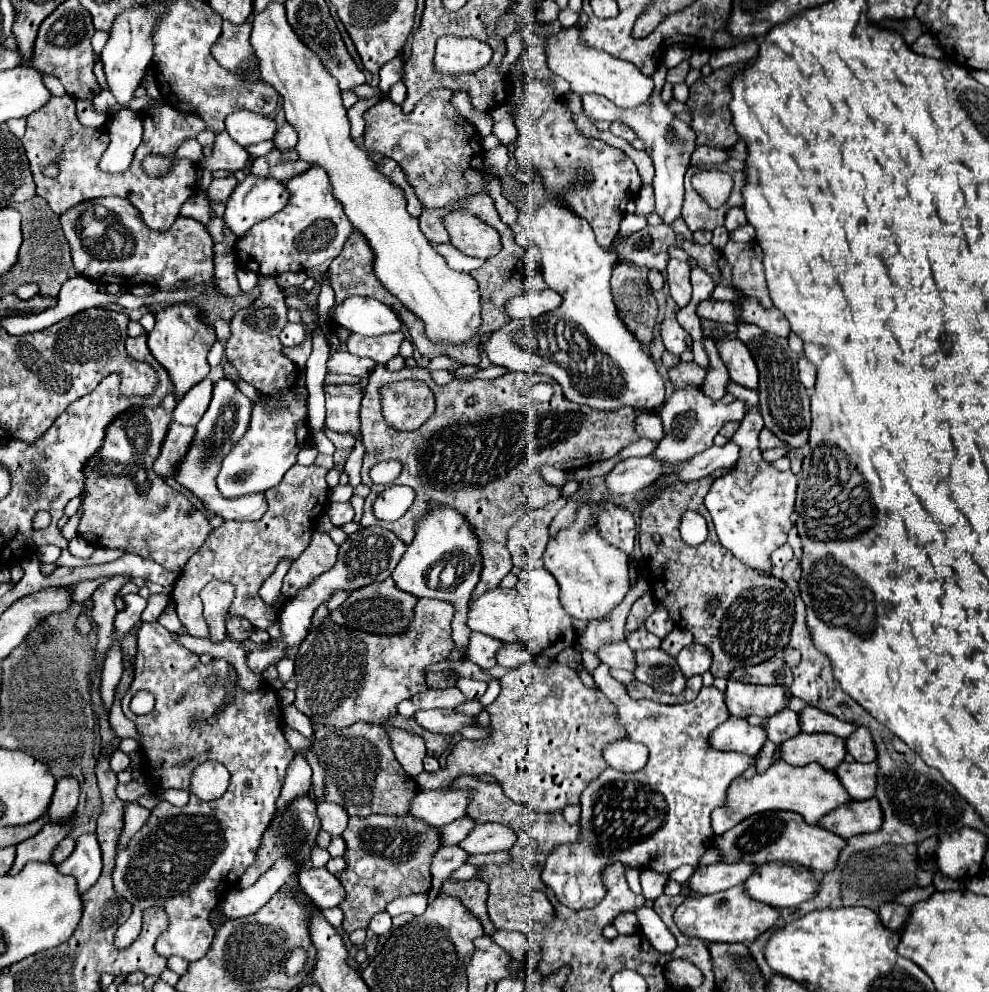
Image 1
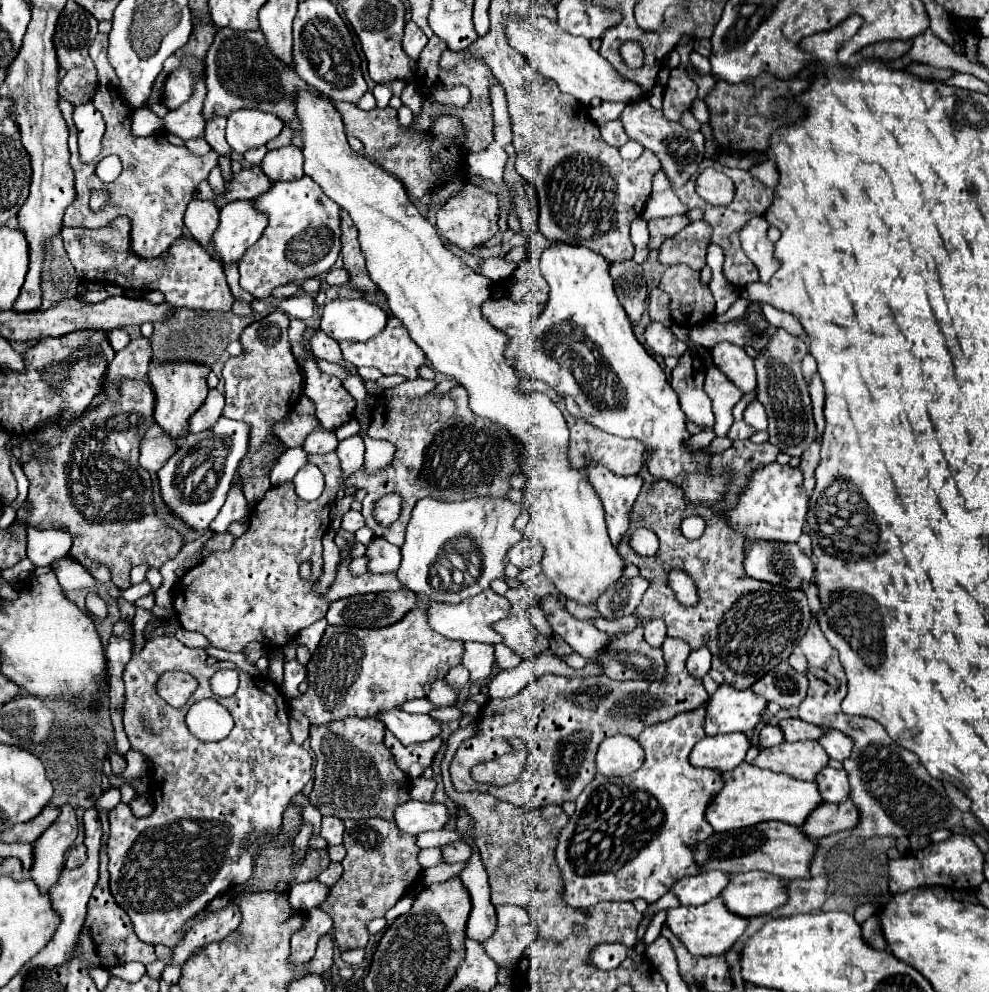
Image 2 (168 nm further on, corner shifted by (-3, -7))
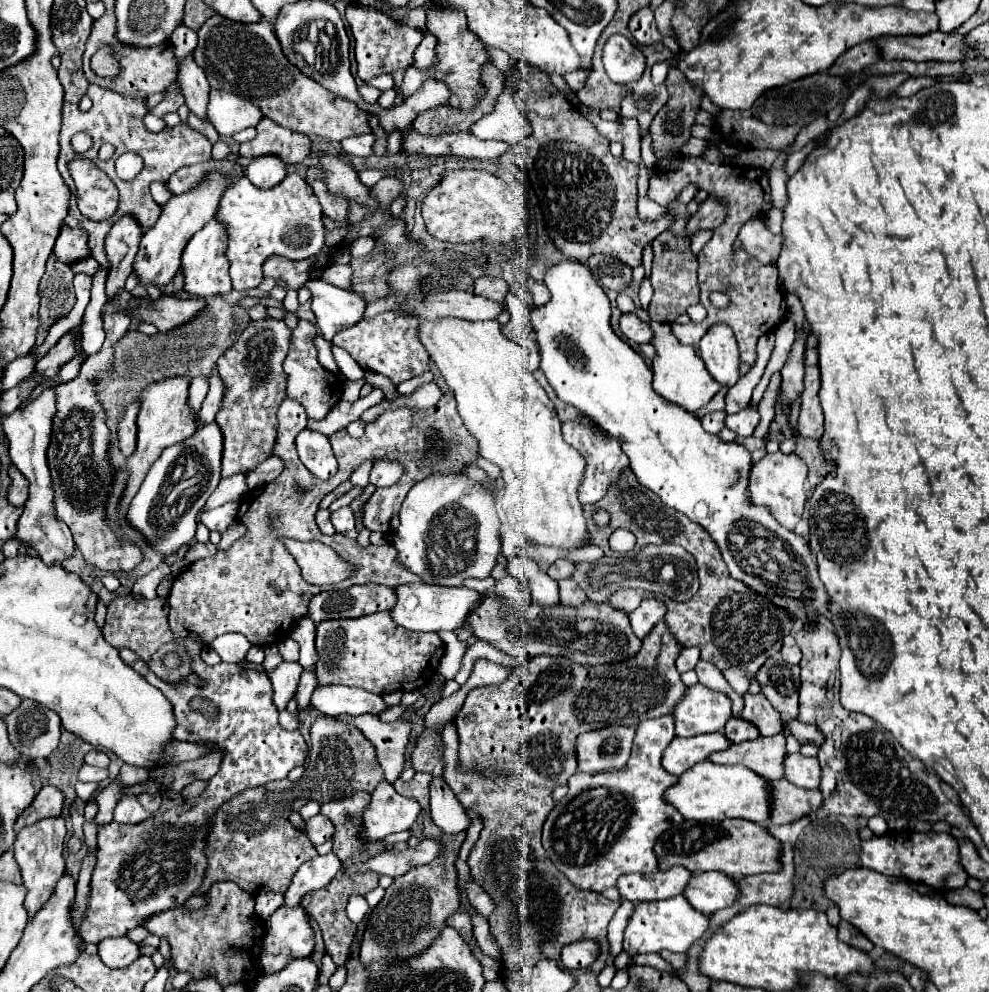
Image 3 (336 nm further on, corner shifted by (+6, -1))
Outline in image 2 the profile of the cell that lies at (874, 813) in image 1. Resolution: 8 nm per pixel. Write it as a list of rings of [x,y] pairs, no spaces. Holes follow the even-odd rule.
[[[850,800],[844,802],[822,802],[818,804],[802,824],[802,832],[808,838],[820,838],[834,834],[836,830],[846,830],[852,828],[854,822],[858,822],[858,812],[854,806],[850,806]]]

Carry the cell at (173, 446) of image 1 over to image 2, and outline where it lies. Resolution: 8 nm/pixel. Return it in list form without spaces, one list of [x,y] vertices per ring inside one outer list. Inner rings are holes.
[[[150,426],[140,440],[140,464],[148,472],[158,472],[176,448],[178,446],[170,446],[170,442],[162,438],[162,430],[158,430],[158,426]]]

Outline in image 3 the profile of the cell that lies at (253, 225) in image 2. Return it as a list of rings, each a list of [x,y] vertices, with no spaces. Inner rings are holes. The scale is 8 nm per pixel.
[[[217,216],[189,240],[189,244],[181,256],[181,268],[185,274],[187,292],[199,294],[199,296],[213,296],[213,294],[227,294],[231,290],[229,258],[225,256],[225,244],[227,244],[227,232],[219,224]]]

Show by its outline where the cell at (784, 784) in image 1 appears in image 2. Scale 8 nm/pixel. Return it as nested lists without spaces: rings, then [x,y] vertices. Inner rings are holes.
[[[748,762],[738,764],[734,770],[722,772],[722,782],[722,790],[714,794],[704,816],[716,832],[738,830],[764,820],[778,820],[792,826],[802,826],[802,822],[814,810],[814,806],[822,802],[814,782],[802,782],[784,774],[774,774],[770,770],[756,768]]]

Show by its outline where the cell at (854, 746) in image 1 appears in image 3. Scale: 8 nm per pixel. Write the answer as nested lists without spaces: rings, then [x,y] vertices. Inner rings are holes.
[[[789,720],[789,722],[785,722],[785,730],[789,730],[801,744],[821,746],[821,742],[825,742],[825,736],[821,736],[821,730],[813,724],[803,724],[799,720]]]

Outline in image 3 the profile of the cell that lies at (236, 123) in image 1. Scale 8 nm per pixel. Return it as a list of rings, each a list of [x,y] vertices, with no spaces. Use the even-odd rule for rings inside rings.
[[[213,90],[209,98],[207,118],[221,138],[231,138],[235,132],[251,126],[255,128],[261,122],[263,112],[249,100],[239,98],[237,94]]]

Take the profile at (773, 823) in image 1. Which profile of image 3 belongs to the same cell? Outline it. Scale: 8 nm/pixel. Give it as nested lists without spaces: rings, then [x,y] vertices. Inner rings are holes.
[[[743,818],[721,822],[687,820],[679,828],[661,834],[655,844],[655,854],[659,866],[665,870],[669,870],[671,866],[685,866],[691,872],[721,870],[733,878],[761,872],[777,872],[777,868],[781,868],[781,844],[777,844],[777,840],[769,836],[767,828]]]

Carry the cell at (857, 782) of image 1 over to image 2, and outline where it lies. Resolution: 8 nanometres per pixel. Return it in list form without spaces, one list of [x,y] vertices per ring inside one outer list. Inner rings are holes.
[[[826,766],[816,774],[814,782],[818,786],[818,792],[822,794],[822,800],[826,802],[848,800],[848,782],[844,770],[834,770]]]

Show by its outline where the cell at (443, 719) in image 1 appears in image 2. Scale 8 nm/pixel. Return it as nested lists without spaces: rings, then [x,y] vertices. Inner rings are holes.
[[[388,710],[376,714],[378,720],[404,744],[432,740],[440,734],[440,722],[432,720],[428,714],[406,714],[404,710]]]

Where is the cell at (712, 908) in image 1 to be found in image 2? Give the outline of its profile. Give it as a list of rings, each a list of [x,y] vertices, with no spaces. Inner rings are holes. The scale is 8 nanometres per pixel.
[[[714,898],[700,906],[678,906],[668,910],[664,924],[674,932],[674,936],[686,946],[686,950],[694,956],[716,956],[724,954],[746,930],[746,920],[736,914],[728,914],[726,906],[722,906],[722,898]]]

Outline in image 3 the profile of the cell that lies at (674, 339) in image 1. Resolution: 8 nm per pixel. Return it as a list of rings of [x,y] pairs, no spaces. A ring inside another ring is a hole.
[[[629,312],[629,314],[623,314],[621,320],[619,320],[619,326],[623,330],[623,334],[631,340],[631,342],[637,342],[637,344],[649,344],[653,340],[653,330],[647,322],[643,322],[637,314]]]

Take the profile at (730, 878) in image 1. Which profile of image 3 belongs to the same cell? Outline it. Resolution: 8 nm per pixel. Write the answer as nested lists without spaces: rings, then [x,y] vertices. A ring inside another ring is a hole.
[[[673,866],[655,874],[627,874],[621,876],[617,888],[625,900],[667,900],[683,894],[693,874],[687,868]]]

